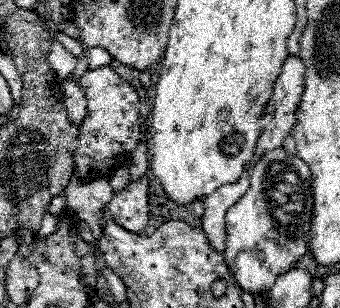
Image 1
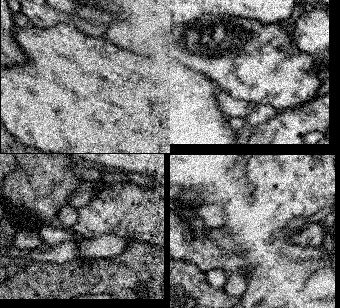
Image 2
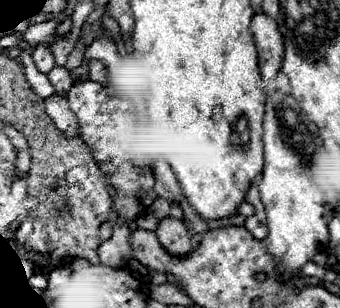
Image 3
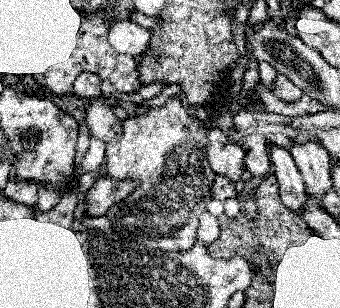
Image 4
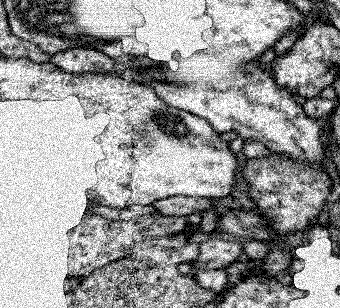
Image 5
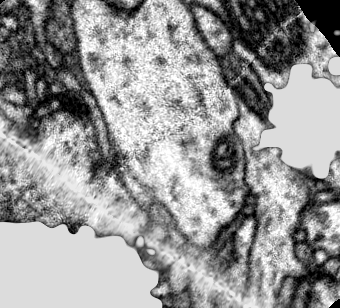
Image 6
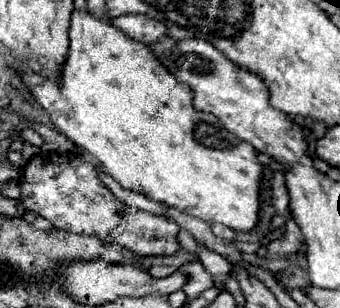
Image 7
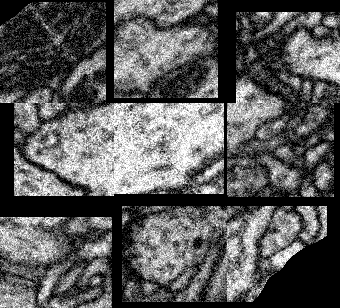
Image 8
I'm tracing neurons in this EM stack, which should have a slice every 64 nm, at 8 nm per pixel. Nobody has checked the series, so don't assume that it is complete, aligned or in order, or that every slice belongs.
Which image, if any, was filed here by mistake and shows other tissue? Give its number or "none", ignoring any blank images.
4

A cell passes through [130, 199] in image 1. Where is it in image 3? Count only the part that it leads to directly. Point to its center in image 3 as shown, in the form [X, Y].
[171, 234]

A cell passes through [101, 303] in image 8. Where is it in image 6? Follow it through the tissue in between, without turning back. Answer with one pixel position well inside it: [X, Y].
[14, 95]

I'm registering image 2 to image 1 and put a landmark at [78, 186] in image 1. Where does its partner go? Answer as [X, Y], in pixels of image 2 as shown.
[201, 257]

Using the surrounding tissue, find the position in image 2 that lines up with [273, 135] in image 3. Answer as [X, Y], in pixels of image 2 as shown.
[192, 60]

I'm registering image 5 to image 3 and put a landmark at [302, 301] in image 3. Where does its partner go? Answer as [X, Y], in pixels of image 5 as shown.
[336, 132]

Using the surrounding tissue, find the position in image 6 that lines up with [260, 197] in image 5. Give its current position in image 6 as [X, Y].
[209, 258]

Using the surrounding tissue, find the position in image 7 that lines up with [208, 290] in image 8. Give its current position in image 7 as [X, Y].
[46, 254]

